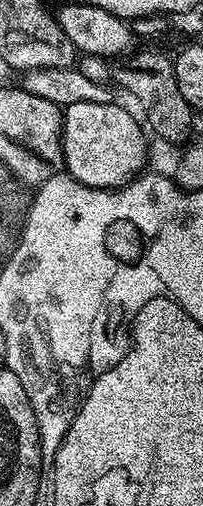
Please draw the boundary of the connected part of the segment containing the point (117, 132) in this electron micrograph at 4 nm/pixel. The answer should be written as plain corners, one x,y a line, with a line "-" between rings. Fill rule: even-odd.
78,101
74,105
70,105
69,107
63,108
62,114
63,114
63,117
64,117
64,132
62,133
62,149
64,150
64,171
67,172
67,174
71,175
72,178
77,179
77,181
79,181
82,185
86,185
87,187
110,187
110,188
123,187
125,183
129,183
129,181
131,179
135,179
137,175
141,174
141,172
143,172
145,170
144,158
146,158
147,155
148,155
148,147
147,147
146,144
144,144
145,128
142,126
142,123
141,123
142,128
140,128
139,121
136,120
135,117
132,116
131,113
128,112
126,108
119,107
118,103
119,102
116,102
116,101
113,101
111,103
95,103
94,101

